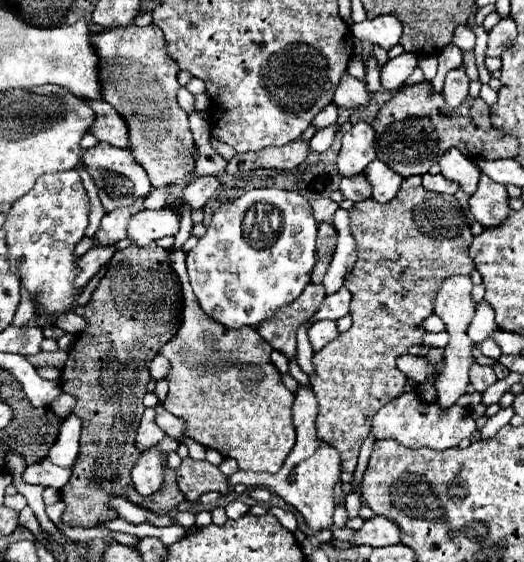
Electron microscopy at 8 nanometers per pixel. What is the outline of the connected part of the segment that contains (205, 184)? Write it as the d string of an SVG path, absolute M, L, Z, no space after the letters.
M199 177L197 181L193 181L183 195L183 205L189 207L189 211L199 211L205 207L207 199L219 189L219 181L217 177Z

